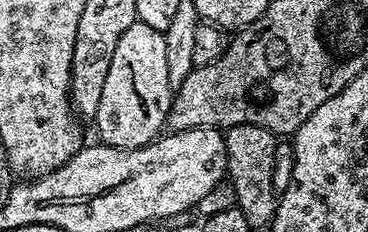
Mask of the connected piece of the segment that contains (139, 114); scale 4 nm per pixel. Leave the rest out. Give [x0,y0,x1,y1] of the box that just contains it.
[94,21,173,151]

